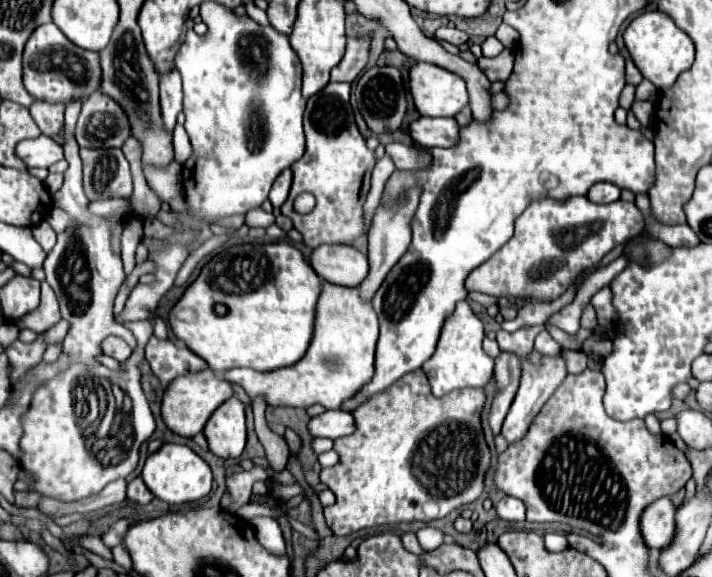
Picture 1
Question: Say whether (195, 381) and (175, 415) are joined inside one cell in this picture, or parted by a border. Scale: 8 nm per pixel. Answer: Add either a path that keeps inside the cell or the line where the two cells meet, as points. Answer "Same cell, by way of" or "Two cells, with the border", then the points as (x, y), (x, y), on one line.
Same cell, by way of (186, 397)

